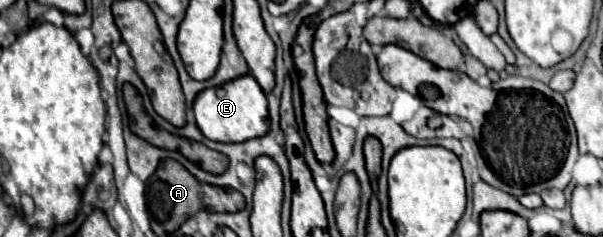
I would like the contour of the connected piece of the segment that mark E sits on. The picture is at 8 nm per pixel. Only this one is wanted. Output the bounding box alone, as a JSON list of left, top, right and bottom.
[193,74,269,144]

